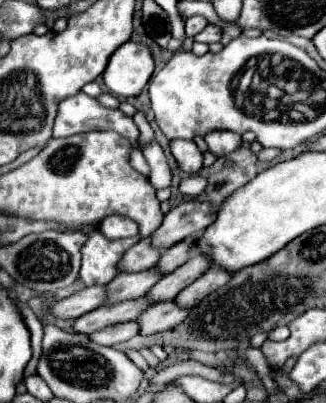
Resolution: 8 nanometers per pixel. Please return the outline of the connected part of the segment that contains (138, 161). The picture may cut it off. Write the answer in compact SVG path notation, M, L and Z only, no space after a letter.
M133 148L133 150L131 150L129 164L131 164L131 166L141 174L147 177L150 175L150 168L147 166L147 162L145 162L145 158L143 158L143 154L141 154L139 148Z

